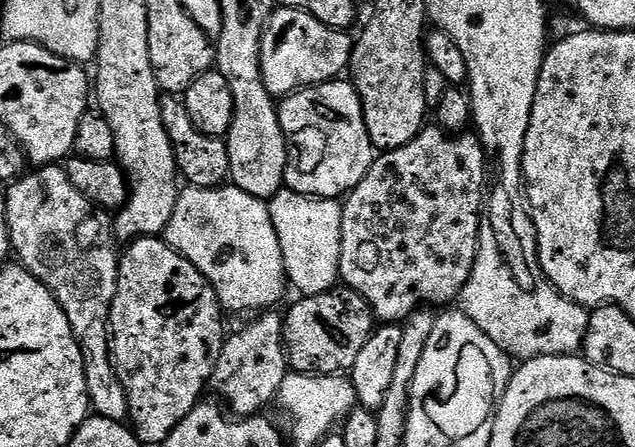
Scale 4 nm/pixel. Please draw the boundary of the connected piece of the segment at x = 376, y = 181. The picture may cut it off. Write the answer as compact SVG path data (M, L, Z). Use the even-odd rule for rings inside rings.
M425 127L417 137L411 139L403 147L389 152L382 152L374 160L367 175L358 186L344 198L341 210L343 211L343 231L341 232L341 281L348 288L363 295L371 307L374 318L381 323L404 323L410 315L422 307L449 307L458 300L467 287L467 279L471 279L471 271L475 267L477 258L477 242L481 240L483 232L483 202L487 197L487 154L481 146L481 138L472 132L466 131L459 134L445 132L440 127Z

